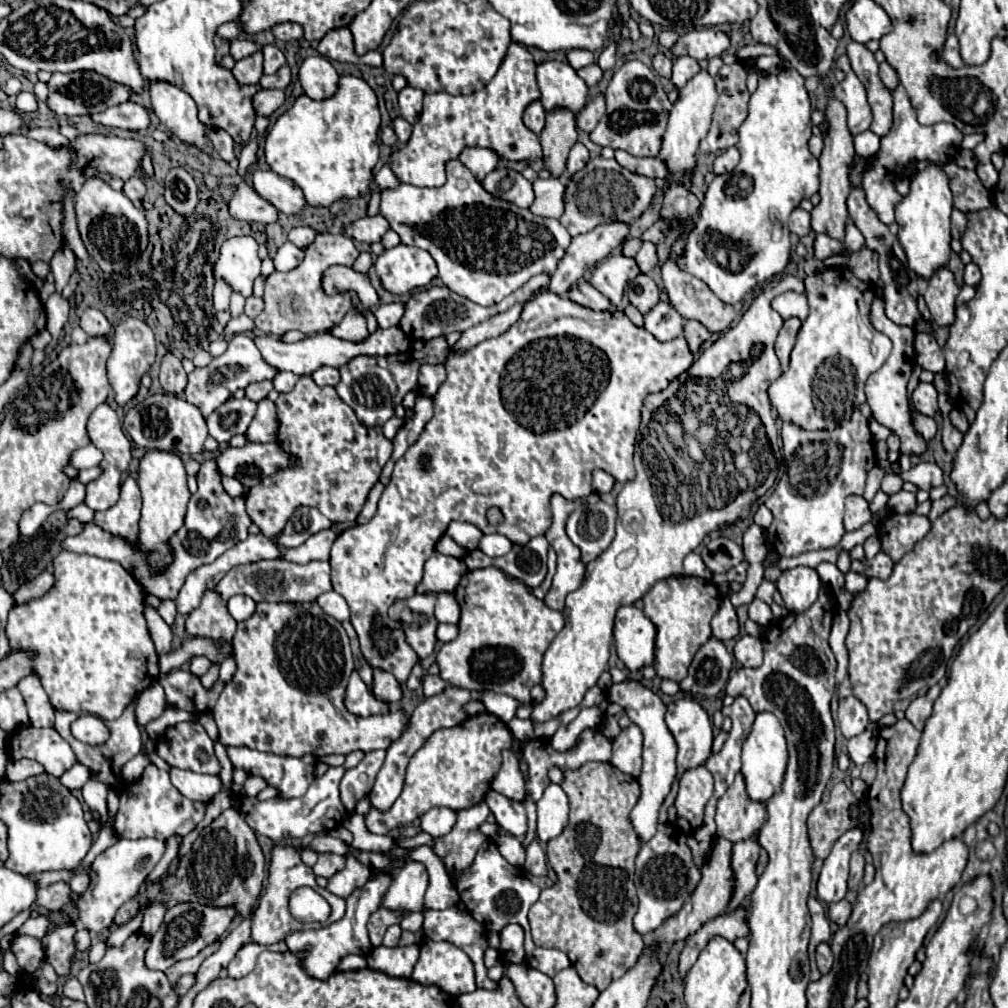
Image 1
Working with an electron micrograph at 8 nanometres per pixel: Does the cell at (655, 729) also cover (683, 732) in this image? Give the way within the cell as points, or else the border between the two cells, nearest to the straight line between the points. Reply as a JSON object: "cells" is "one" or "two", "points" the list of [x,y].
{"cells":"two","points":[[660,810],[678,774],[676,768],[678,747],[665,721],[666,706]]}

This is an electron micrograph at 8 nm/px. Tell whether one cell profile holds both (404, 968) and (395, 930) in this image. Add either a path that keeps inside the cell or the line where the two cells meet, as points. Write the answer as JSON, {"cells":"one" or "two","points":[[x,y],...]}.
{"cells":"two","points":[[383,944],[385,947],[398,946]]}

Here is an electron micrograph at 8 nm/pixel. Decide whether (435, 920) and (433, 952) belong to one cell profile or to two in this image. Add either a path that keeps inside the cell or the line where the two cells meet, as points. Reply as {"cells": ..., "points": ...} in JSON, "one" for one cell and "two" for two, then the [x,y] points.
{"cells":"two","points":[[426,940],[453,943],[454,946],[465,951],[474,963],[478,988]]}

